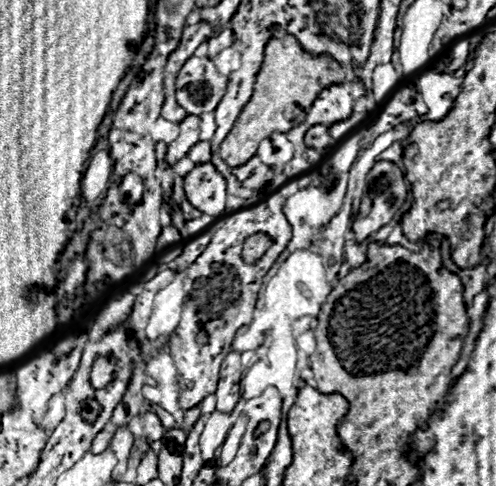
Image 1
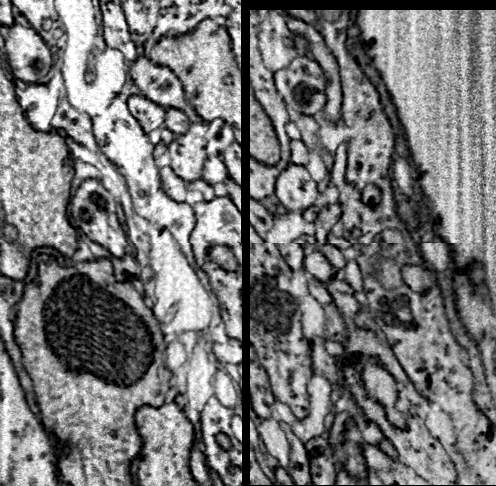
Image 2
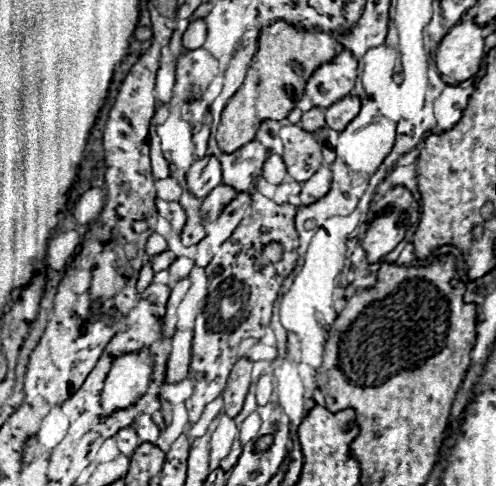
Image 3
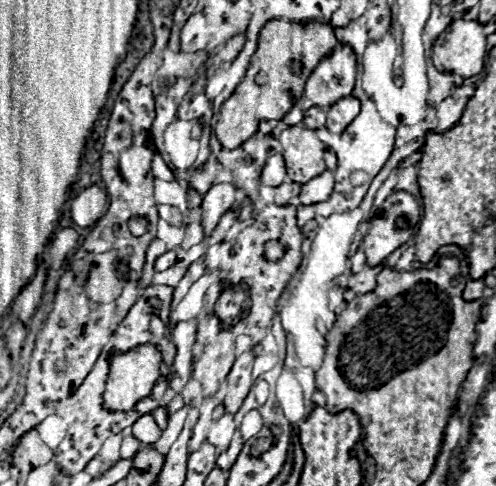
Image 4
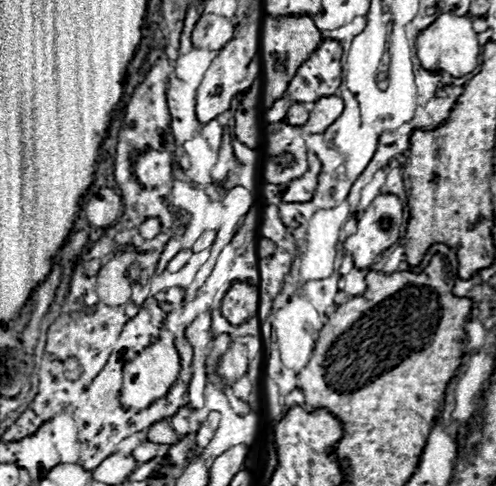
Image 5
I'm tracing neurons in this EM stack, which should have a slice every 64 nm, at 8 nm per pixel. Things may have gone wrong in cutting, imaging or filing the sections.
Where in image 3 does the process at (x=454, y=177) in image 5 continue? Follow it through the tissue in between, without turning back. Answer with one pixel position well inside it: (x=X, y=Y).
(x=460, y=167)

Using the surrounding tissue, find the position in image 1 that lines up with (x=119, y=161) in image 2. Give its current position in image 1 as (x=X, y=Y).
(x=358, y=148)

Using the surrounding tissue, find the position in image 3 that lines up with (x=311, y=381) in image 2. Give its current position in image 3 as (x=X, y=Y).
(x=185, y=383)

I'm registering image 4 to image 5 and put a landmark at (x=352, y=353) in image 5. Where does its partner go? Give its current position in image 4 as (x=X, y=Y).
(x=366, y=354)

